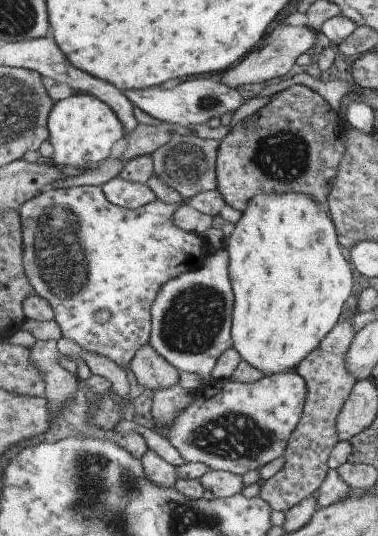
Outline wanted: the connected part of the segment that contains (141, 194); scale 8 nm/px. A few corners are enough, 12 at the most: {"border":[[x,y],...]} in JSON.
{"border":[[122,176],[101,187],[108,200],[136,210],[158,200],[147,183]]}

